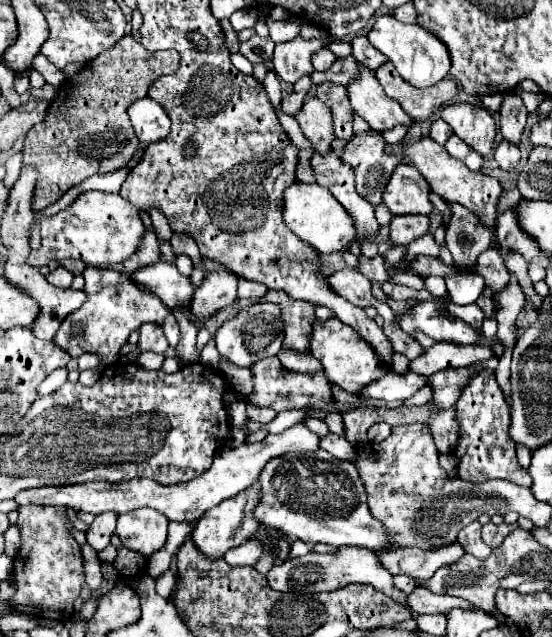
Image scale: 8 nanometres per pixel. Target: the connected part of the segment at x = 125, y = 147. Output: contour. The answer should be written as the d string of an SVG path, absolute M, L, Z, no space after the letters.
M124 35L112 51L98 55L96 61L90 61L90 67L86 65L74 77L64 79L56 99L48 105L44 121L28 131L22 147L24 165L34 165L38 171L32 209L42 211L56 203L60 195L90 175L124 167L138 147L126 109L134 101L146 97L156 77L174 73L178 67L178 51L150 53L132 35Z

